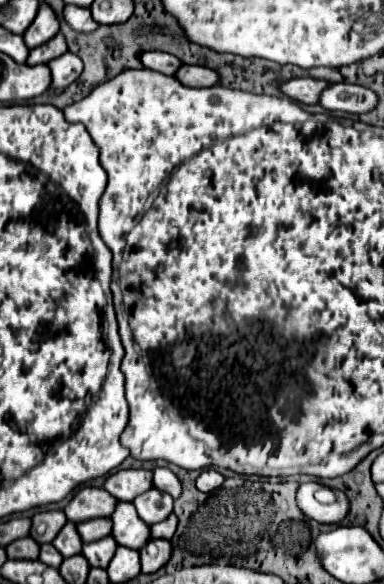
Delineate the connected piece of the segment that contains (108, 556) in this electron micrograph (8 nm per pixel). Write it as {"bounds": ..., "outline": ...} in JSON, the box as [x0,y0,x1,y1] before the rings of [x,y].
{"bounds":[82,536,118,568],"outline":[[[106,536],[106,538],[102,538],[102,540],[84,544],[82,554],[84,554],[86,560],[90,562],[90,566],[96,566],[96,568],[108,568],[110,560],[114,558],[116,548],[118,548],[116,540],[114,540],[112,536]]]}

